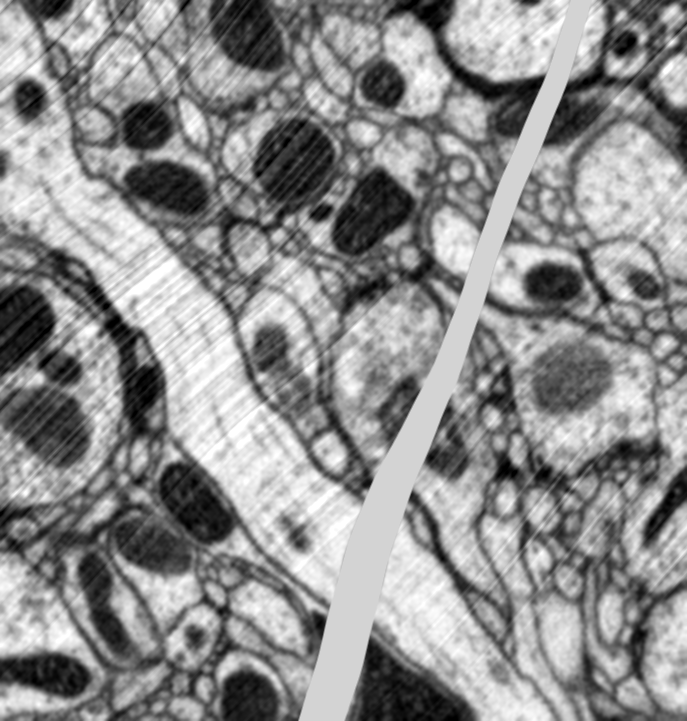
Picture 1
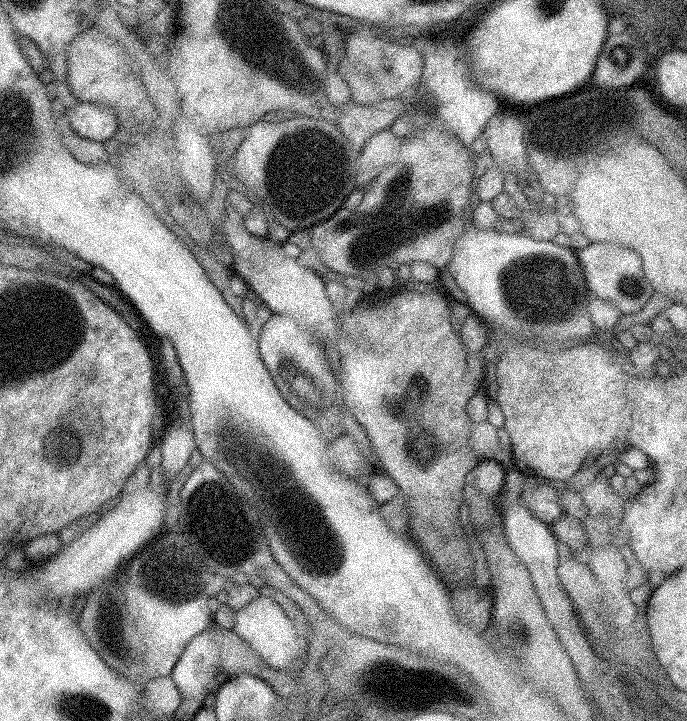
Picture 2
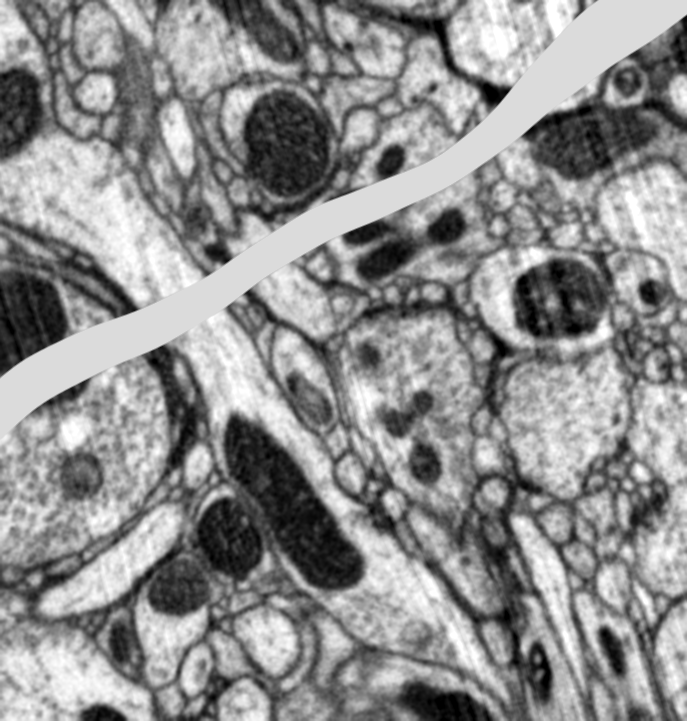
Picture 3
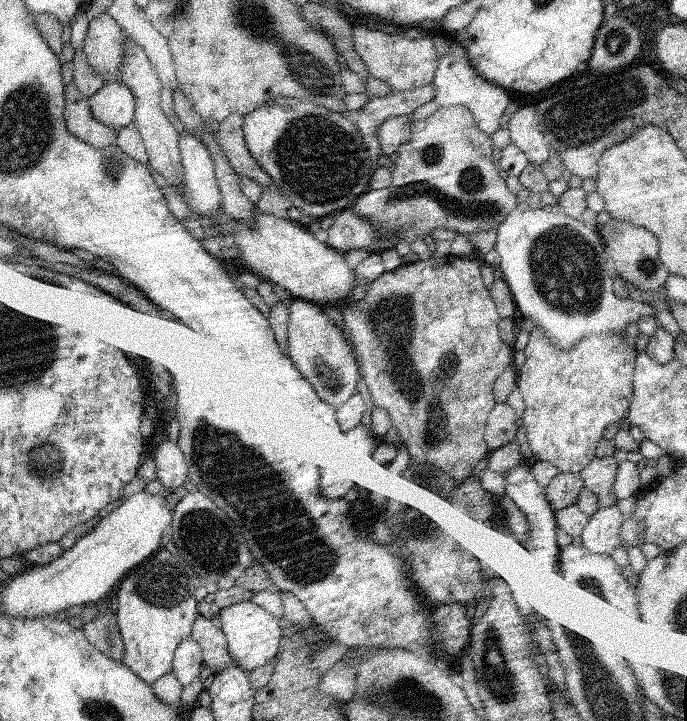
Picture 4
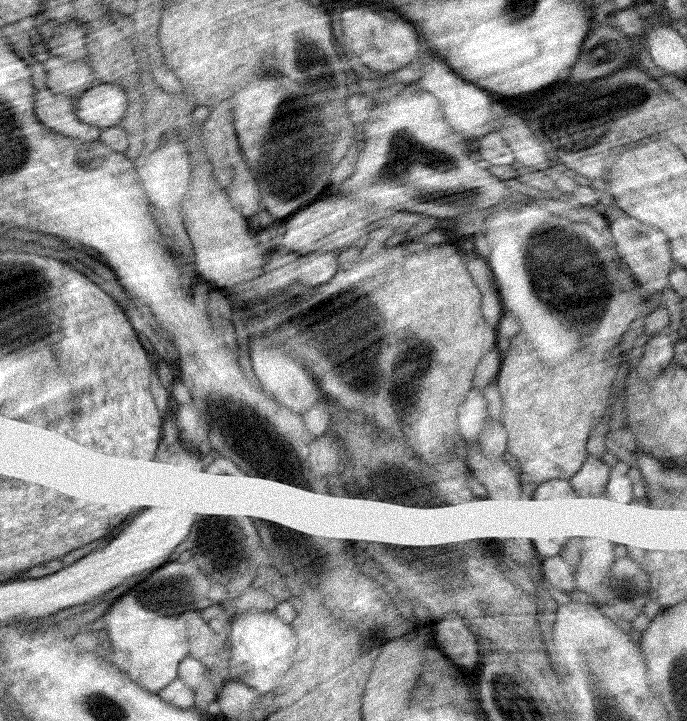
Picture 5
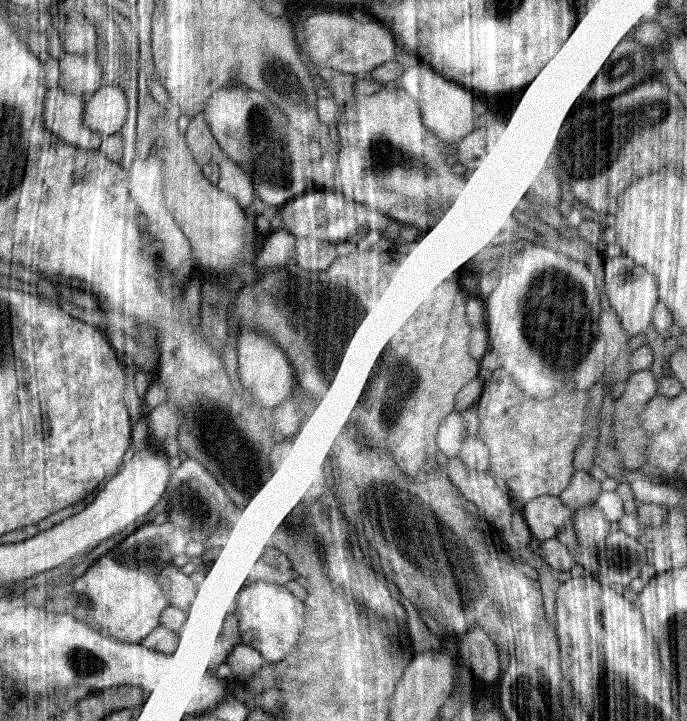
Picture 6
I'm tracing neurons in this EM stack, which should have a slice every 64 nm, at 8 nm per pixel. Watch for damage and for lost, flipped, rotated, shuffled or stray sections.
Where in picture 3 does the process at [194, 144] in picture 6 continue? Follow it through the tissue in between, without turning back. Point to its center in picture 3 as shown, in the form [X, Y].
[210, 112]

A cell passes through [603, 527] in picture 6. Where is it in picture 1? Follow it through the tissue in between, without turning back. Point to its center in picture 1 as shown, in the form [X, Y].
[611, 614]

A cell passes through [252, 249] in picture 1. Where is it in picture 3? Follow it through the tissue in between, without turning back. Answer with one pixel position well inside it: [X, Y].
[213, 192]

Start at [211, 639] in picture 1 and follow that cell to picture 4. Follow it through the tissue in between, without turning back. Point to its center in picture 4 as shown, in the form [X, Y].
[188, 664]

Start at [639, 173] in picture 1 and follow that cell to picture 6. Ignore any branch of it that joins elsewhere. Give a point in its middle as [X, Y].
[659, 220]

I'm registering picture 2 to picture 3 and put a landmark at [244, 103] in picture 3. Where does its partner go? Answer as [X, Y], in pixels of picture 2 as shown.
[264, 140]

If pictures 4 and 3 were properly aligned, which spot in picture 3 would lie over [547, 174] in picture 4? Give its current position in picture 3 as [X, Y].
[542, 210]

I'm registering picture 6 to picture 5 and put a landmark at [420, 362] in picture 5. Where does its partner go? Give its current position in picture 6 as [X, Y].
[409, 387]

